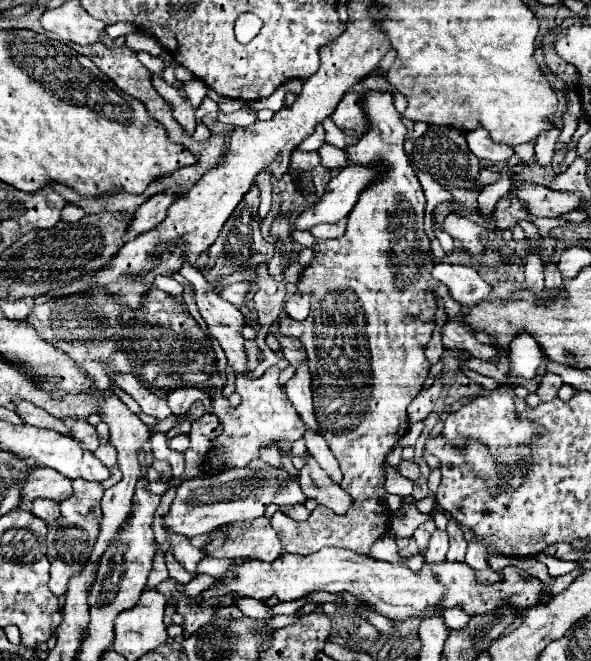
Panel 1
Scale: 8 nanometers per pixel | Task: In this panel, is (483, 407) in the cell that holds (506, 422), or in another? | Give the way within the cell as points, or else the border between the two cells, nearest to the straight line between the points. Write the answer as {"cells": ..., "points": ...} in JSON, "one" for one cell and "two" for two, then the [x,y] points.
{"cells":"one","points":[[505,422]]}

